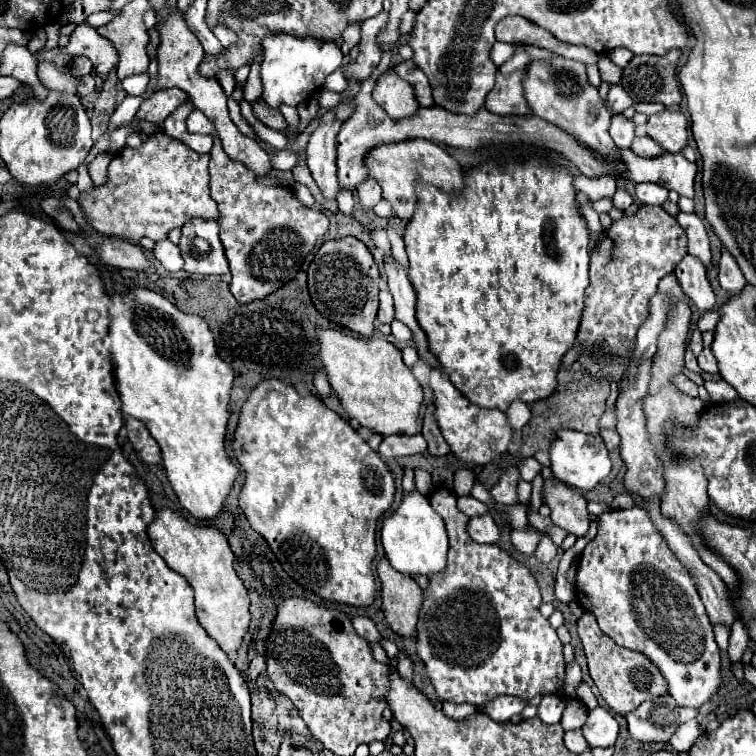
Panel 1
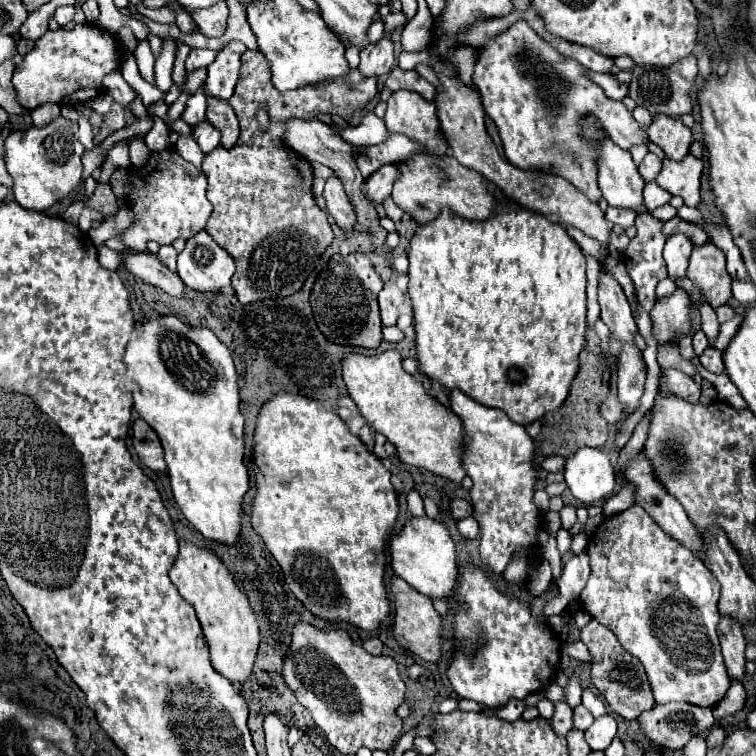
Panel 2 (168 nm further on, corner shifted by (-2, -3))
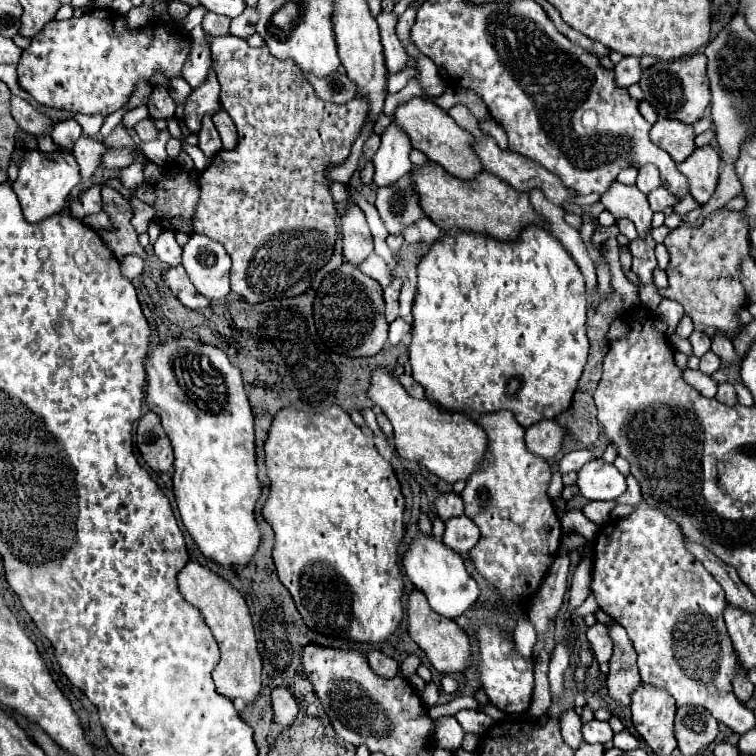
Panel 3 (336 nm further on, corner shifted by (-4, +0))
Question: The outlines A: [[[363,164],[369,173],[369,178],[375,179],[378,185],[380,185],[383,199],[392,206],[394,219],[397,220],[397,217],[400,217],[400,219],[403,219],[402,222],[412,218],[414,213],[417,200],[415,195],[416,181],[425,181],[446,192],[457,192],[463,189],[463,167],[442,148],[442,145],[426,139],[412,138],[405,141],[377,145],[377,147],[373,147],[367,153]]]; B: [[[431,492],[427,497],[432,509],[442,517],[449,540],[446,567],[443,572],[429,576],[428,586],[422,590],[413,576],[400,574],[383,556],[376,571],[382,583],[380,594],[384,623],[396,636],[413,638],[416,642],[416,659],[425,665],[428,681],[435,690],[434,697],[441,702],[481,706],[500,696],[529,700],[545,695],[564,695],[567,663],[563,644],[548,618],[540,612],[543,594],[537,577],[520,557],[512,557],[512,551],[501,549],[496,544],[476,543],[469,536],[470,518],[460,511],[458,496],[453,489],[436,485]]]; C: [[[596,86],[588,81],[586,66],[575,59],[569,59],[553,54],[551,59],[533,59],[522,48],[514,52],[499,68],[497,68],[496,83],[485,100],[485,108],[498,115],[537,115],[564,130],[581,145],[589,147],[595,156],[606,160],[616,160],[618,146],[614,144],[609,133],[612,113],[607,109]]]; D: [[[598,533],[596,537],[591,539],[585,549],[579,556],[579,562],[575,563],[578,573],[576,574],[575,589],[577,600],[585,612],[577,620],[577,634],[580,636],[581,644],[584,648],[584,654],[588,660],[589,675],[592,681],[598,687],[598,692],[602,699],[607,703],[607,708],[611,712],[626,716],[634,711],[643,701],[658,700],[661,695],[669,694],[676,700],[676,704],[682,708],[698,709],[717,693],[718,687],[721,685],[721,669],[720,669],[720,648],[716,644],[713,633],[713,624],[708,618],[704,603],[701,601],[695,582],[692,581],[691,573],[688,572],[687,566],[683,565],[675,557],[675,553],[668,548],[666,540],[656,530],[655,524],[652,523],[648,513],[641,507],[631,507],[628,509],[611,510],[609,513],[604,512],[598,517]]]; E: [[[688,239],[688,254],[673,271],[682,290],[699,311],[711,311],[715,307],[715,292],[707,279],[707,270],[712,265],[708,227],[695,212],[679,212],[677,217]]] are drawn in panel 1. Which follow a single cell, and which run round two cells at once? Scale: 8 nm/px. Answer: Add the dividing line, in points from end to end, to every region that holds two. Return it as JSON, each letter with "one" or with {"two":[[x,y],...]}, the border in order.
{"A":"one","B":{"two":[[423,590],[421,593],[422,602],[418,611],[413,637]]},"C":{"two":[[531,60],[524,69],[521,83],[523,97],[533,113]]},"D":{"two":[[585,611],[588,610],[598,626],[618,644],[642,652],[659,669],[668,693]]},"E":{"two":[[688,254],[695,256],[707,269]]}}

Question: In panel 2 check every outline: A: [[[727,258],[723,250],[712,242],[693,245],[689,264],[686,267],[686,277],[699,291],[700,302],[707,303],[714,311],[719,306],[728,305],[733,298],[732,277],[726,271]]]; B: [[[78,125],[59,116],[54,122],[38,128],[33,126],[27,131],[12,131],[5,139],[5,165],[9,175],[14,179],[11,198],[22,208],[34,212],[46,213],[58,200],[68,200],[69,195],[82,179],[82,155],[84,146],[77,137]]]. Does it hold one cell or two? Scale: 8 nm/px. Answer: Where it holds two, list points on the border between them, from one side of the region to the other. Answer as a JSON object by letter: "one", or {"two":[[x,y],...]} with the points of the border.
{"A":"one","B":"one"}

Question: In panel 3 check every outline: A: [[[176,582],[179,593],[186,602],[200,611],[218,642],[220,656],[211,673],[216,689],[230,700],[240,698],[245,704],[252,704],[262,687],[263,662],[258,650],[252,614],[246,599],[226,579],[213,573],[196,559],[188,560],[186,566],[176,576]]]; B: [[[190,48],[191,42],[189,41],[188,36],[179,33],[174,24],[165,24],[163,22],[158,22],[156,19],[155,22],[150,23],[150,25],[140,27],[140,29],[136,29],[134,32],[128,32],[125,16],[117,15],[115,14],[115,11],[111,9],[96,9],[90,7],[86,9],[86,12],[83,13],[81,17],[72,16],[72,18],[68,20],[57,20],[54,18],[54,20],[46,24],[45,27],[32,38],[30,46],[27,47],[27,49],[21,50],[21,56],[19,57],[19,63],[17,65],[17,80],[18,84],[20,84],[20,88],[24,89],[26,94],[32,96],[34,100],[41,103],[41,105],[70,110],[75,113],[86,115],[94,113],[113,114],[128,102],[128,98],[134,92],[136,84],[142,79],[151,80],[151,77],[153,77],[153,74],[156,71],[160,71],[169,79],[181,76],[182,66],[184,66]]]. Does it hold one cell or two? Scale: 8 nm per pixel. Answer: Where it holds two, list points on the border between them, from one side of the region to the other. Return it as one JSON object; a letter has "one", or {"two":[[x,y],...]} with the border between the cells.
{"A":"one","B":"one"}

